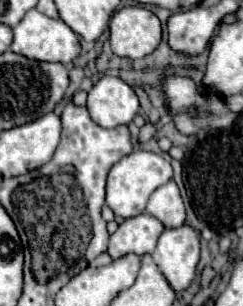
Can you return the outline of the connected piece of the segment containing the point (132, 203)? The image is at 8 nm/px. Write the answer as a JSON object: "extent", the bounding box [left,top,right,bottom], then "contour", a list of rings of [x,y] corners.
{"extent":[106,149,172,219],"contour":[[[136,149],[112,165],[112,169],[108,173],[108,183],[106,183],[106,205],[114,211],[114,215],[118,219],[136,217],[136,215],[144,213],[152,191],[158,189],[160,185],[164,185],[168,179],[172,179],[172,167],[162,155]]]}

